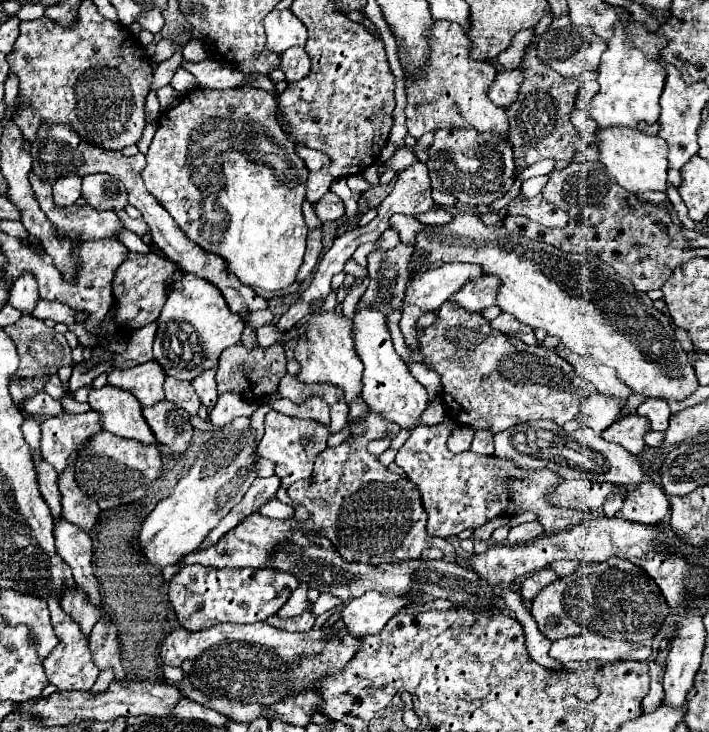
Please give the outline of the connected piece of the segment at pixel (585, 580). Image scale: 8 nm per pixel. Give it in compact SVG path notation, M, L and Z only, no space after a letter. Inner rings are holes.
M610 558L604 564L586 564L574 574L560 578L556 584L546 586L532 600L530 612L540 632L552 642L584 632L606 638L652 642L670 606L644 570L622 558Z

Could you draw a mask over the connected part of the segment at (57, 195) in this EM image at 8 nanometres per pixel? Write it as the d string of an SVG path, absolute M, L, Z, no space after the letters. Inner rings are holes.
M76 174L58 178L56 184L54 184L54 188L52 188L54 202L60 204L60 206L74 204L80 198L80 184L82 184L82 178L76 176Z

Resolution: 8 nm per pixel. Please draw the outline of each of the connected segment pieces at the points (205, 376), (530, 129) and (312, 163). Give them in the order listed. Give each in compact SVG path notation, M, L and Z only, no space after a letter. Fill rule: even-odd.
M214 366L210 370L204 370L200 376L196 376L192 380L192 386L194 386L196 394L200 396L202 404L208 406L208 408L212 408L216 404L216 398L218 398L218 394L216 394L216 368L218 366Z
M530 44L524 50L522 56L522 66L520 66L524 80L520 84L520 92L516 102L506 106L510 130L508 130L508 140L514 150L514 160L516 160L516 172L522 172L530 164L550 158L550 160L566 160L574 162L576 154L586 146L584 138L576 130L576 126L570 120L576 94L580 84L584 82L582 78L566 78L556 74L552 68L548 68L538 56L536 56L536 44Z
M296 146L296 154L300 154L300 160L304 160L304 166L308 170L320 170L324 168L326 164L330 164L330 158L318 150L310 150L310 148L304 148L304 146Z

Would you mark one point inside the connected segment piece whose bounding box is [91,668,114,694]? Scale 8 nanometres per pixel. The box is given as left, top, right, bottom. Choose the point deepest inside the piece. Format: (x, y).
(105, 677)

